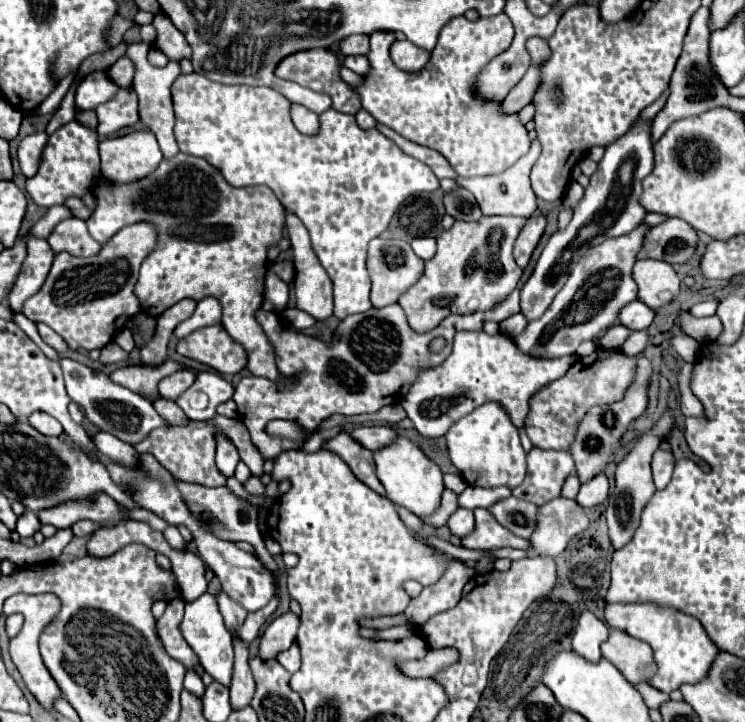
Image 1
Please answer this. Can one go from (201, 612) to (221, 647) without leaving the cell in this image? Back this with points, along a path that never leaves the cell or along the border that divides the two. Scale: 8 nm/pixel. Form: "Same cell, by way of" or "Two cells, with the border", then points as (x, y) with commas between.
Same cell, by way of (215, 640)

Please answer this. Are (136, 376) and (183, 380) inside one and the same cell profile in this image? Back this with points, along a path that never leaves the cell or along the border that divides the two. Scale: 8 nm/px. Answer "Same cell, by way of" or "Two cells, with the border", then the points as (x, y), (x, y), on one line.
Two cells, with the border (158, 397), (157, 385), (159, 381), (169, 375), (173, 375), (173, 373), (177, 373), (177, 371), (184, 370)

